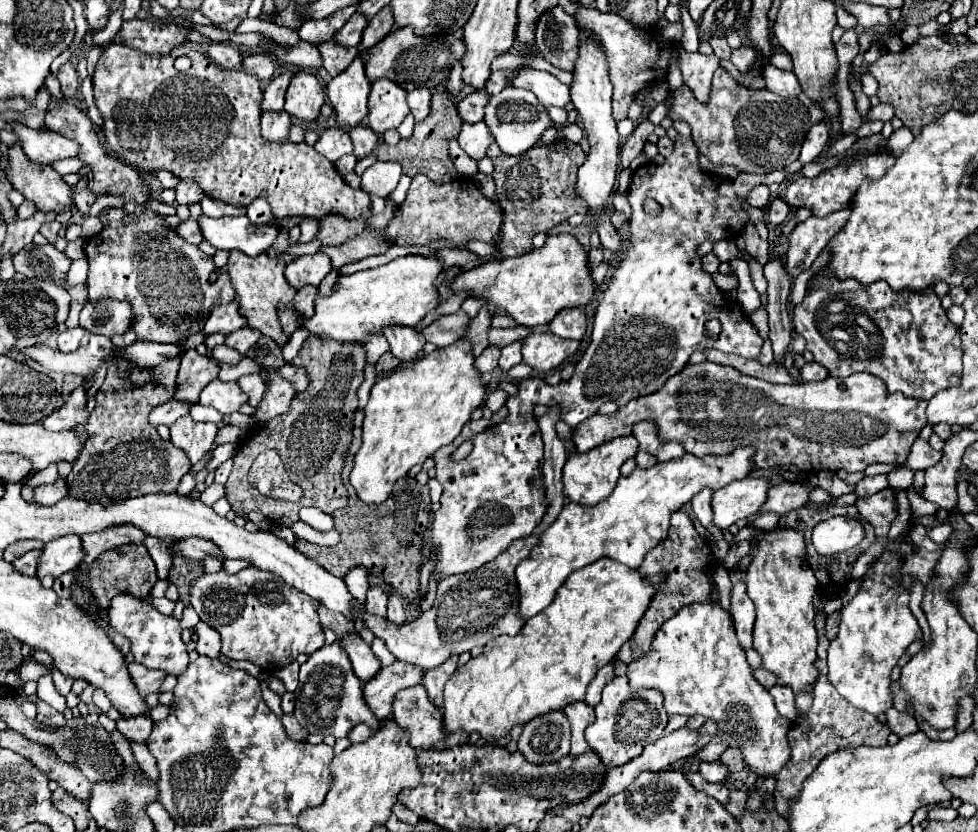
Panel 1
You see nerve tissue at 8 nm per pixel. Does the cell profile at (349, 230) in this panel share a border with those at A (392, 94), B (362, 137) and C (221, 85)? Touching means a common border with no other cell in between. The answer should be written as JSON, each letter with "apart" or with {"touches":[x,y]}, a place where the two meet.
{"A":"apart","B":"apart","C":{"touches":[340,216]}}

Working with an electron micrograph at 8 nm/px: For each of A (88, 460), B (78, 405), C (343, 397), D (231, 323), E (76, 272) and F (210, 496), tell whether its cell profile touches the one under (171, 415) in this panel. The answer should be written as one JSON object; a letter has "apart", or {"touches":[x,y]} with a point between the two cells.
{"A":{"touches":[152,409]},"B":"apart","C":"apart","D":"apart","E":"apart","F":"apart"}

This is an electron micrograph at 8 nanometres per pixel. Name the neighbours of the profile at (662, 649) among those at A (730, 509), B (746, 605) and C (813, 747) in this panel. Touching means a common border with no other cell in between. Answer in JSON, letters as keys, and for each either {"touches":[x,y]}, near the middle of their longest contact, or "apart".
{"A":"apart","B":{"touches":[735,631]},"C":{"touches":[789,747]}}

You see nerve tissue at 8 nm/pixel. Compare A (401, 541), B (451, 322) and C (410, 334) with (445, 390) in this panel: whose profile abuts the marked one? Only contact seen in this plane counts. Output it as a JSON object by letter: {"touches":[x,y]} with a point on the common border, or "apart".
{"A":{"touches":[353,486]},"B":{"touches":[450,344]},"C":{"touches":[409,363]}}

